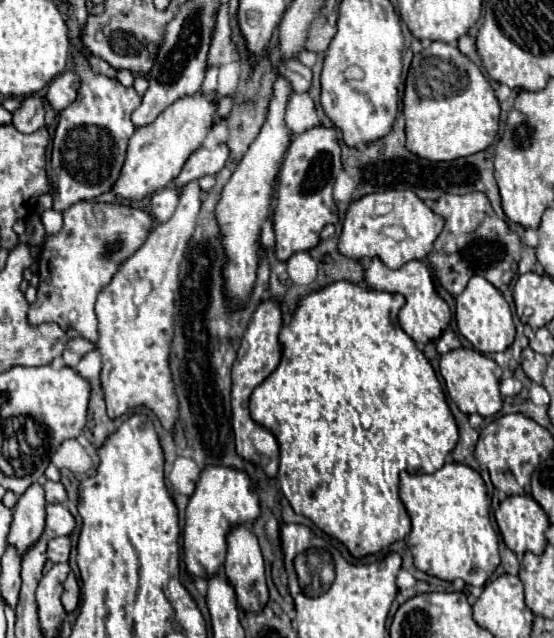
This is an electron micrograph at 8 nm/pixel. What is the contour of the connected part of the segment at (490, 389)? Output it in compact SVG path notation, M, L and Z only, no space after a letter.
M468 348L450 350L440 358L440 374L446 382L448 396L464 414L480 414L486 418L502 408L502 396L498 390L502 368L487 355Z

